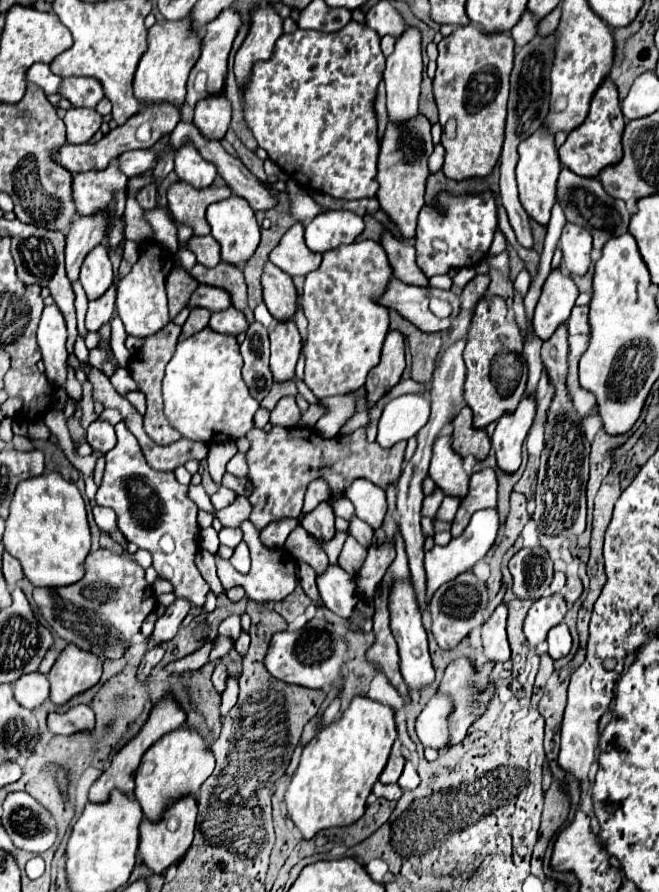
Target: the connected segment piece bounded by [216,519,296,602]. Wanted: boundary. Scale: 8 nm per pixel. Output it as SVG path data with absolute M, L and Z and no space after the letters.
M245 520L240 526L243 532L243 540L249 547L250 558L252 558L252 568L248 574L240 574L236 572L229 561L216 558L217 575L222 580L222 586L228 590L228 588L234 588L234 586L242 586L246 590L246 596L250 600L256 600L256 602L276 602L276 600L284 600L288 594L294 592L296 588L296 560L290 552L286 550L272 550L272 548L266 548L262 542L260 542L260 536L258 536L258 530L250 522Z

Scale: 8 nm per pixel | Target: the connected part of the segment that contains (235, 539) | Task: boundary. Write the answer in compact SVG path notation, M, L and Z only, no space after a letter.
M222 528L220 530L220 544L226 544L230 548L236 548L242 538L242 532L238 528Z

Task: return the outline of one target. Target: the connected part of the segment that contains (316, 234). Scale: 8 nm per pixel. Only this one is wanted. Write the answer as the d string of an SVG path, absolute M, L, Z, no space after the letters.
M326 210L306 224L304 240L312 252L324 254L340 244L352 244L362 230L364 222L358 214L348 210Z

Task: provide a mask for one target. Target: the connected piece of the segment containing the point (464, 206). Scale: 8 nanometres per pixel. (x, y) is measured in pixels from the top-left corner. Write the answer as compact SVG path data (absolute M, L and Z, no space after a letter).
M442 192L440 202L442 202L442 212L424 206L424 210L418 216L416 262L428 278L436 274L448 274L450 270L458 270L464 266L468 268L478 266L488 254L494 232L498 228L496 204L492 194L452 198L450 194Z

